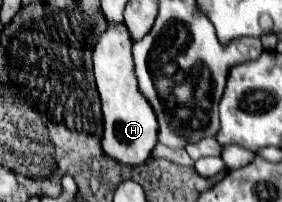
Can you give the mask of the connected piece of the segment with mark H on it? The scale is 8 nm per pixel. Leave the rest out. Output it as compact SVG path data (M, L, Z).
M126 26L108 28L100 34L94 50L92 50L92 64L94 64L94 78L96 88L102 102L102 116L104 116L104 134L102 134L102 152L120 164L138 166L144 164L156 146L156 132L158 122L154 120L154 112L146 98L138 92L134 70L132 70L132 52L130 52L130 34Z

